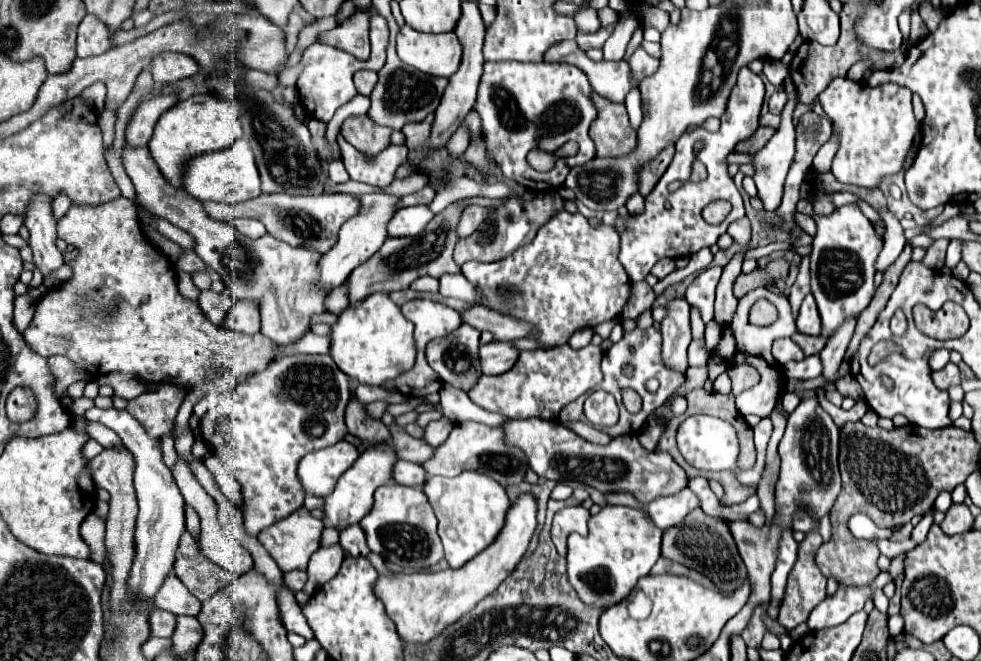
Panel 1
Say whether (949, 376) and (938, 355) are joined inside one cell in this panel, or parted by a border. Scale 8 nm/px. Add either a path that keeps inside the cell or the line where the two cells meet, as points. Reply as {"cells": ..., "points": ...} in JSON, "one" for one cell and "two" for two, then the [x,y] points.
{"cells":"two","points":[[932,371],[942,370],[950,362]]}

